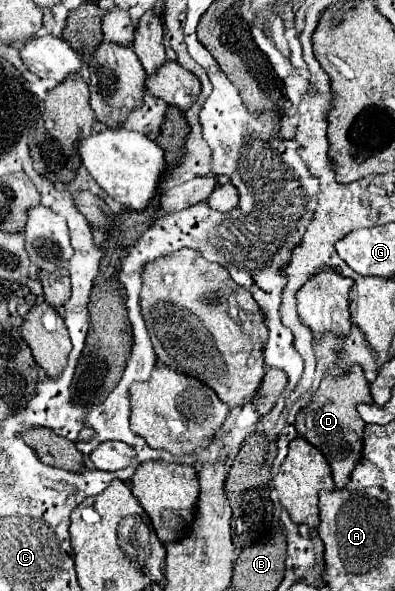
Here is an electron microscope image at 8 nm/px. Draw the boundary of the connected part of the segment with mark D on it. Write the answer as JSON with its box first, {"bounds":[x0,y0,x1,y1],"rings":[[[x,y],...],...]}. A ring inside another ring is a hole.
{"bounds":[296,364,372,488],"rings":[[[354,364],[344,376],[330,376],[326,374],[320,382],[320,388],[314,392],[312,400],[298,412],[296,416],[296,430],[302,438],[314,444],[332,466],[332,476],[336,488],[344,488],[350,472],[358,464],[362,456],[362,436],[364,436],[364,420],[358,416],[358,404],[372,404],[370,386],[364,378],[364,372],[358,364]]]}

